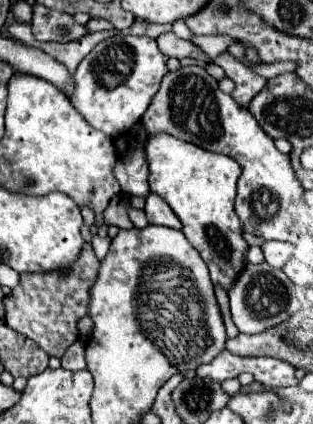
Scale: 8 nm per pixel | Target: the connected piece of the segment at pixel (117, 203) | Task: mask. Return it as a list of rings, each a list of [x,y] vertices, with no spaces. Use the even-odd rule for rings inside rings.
[[[118,195],[110,201],[108,209],[104,211],[104,223],[106,225],[116,225],[118,229],[130,229],[132,227],[132,221],[128,219],[128,213],[126,213],[126,207],[128,207],[128,195]]]

